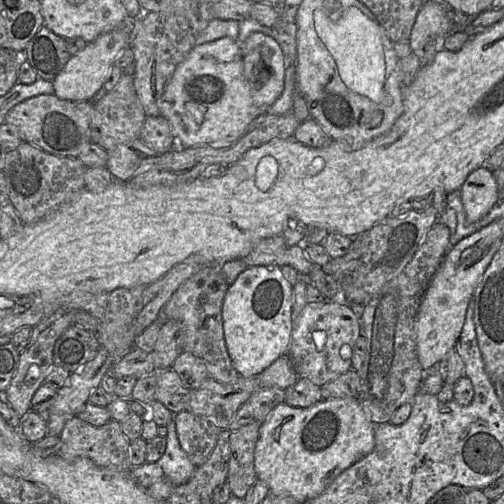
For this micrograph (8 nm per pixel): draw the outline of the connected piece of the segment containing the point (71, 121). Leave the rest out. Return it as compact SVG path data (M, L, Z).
M38 95L14 106L5 122L16 126L23 141L59 157L77 158L91 141L91 101L69 101L56 95Z

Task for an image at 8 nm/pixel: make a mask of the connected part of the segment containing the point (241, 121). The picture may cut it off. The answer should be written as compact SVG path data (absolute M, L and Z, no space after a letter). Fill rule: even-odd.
M229 37L196 44L176 67L160 102L160 115L168 121L181 148L229 147L262 111L254 103L252 85L244 76L241 45Z

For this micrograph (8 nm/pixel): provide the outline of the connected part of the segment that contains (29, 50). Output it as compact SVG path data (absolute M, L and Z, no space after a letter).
M43 25L28 42L21 59L28 61L39 78L53 81L71 58L66 39Z

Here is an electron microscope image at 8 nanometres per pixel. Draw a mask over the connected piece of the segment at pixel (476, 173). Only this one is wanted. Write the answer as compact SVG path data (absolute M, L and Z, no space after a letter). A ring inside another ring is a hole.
M483 165L473 170L461 187L462 202L467 219L477 222L495 205L500 189L493 171Z

